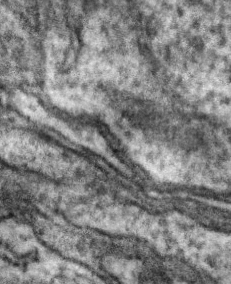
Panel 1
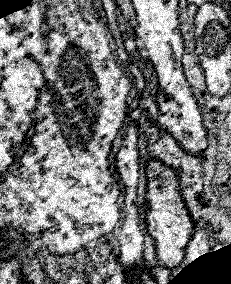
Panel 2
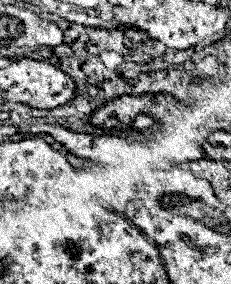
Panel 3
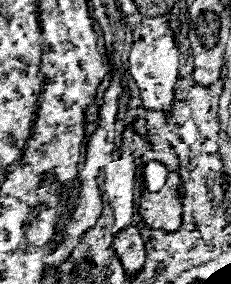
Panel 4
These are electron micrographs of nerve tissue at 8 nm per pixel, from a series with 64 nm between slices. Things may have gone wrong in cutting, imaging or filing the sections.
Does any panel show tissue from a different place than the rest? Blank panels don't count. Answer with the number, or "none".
none

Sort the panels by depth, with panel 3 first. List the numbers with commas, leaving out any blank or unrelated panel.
3, 4, 1, 2

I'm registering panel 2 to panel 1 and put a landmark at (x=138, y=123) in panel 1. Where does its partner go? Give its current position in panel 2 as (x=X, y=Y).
(x=87, y=133)

